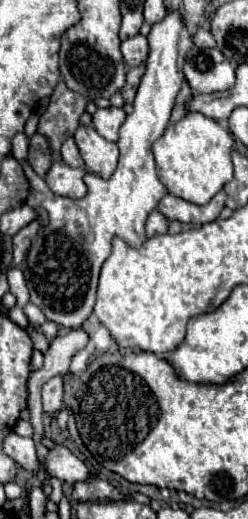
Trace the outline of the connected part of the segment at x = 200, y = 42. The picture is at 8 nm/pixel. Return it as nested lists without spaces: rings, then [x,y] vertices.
[[[199,28],[197,34],[193,36],[193,44],[197,48],[213,48],[215,40],[213,40],[213,36],[211,36],[211,32],[207,28]]]

